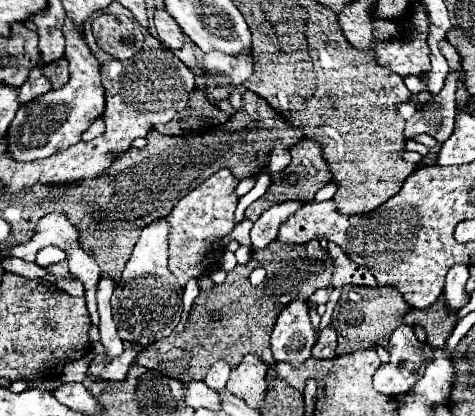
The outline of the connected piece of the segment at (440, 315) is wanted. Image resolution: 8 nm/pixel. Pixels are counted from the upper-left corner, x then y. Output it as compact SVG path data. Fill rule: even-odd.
M443 296L437 298L437 302L427 310L409 310L405 314L405 324L407 326L415 326L415 324L421 324L425 330L427 330L427 342L429 346L433 348L441 348L447 340L447 336L453 332L455 328L455 320L457 314L445 314L445 302L443 302Z

